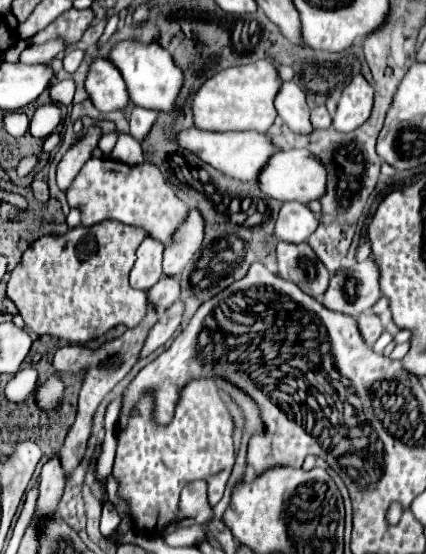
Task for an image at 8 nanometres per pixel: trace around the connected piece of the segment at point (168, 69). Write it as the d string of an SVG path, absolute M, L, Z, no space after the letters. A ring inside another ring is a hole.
M122 40L112 46L106 58L120 70L128 88L128 96L136 106L144 106L148 110L158 110L158 112L172 112L174 100L184 82L184 74L164 48L160 48L156 42L142 44L134 40Z

